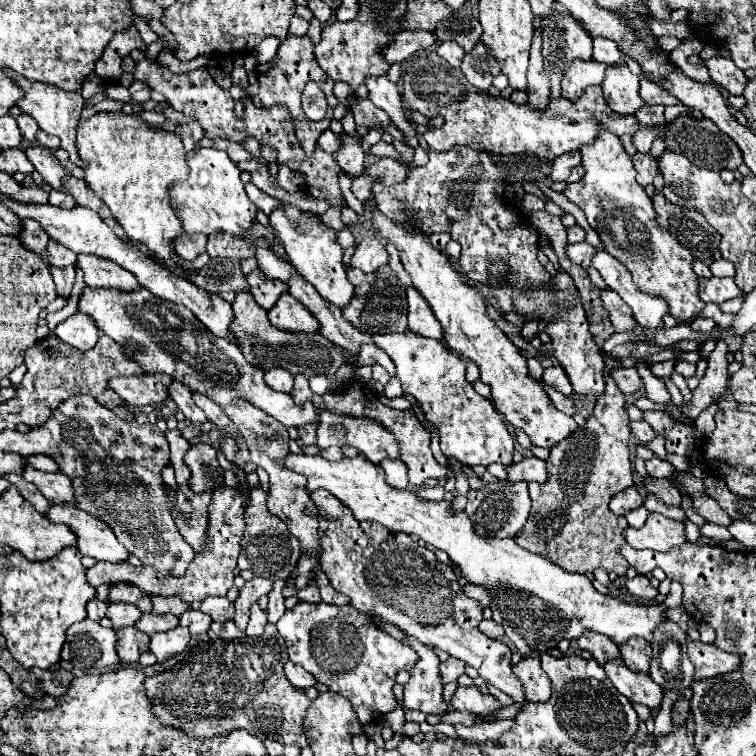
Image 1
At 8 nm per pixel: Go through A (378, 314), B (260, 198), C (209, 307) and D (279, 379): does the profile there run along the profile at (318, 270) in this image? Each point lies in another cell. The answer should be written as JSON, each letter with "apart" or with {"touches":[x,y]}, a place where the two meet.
{"A":{"touches":[353,287]},"B":{"touches":[274,209]},"C":"apart","D":"apart"}

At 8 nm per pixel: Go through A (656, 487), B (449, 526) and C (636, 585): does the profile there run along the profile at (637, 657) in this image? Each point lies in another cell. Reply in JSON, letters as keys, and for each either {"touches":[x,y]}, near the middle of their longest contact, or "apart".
{"A":"apart","B":{"touches":[635,638]},"C":"apart"}

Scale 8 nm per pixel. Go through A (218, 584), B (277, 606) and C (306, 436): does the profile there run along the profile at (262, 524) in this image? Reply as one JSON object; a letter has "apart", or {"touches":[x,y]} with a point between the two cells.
{"A":{"touches":[241,537]},"B":{"touches":[280,580]},"C":"apart"}

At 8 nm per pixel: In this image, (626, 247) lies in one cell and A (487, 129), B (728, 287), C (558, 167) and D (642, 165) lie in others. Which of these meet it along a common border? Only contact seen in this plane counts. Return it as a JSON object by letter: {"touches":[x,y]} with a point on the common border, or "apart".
{"A":{"touches":[596,135]},"B":{"touches":[696,292]},"C":{"touches":[580,156]},"D":{"touches":[636,173]}}

